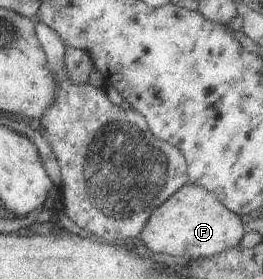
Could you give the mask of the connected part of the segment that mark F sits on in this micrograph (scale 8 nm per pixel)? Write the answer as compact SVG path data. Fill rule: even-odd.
M185 184L153 210L140 235L144 246L153 253L185 255L195 260L239 245L246 231L241 216L229 211L216 193L195 184Z

